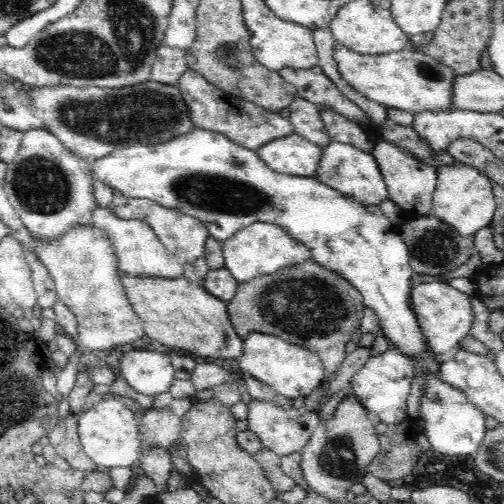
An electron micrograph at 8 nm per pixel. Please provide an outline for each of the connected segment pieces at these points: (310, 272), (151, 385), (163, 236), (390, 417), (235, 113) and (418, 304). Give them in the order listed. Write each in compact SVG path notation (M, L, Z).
M307 260L274 274L260 275L239 283L234 298L227 305L230 320L242 338L255 332L271 334L313 350L320 357L326 369L324 379L320 387L306 396L304 405L304 408L318 413L329 399L332 382L347 357L346 343L352 332L360 330L366 306L359 290L343 276Z
M133 349L119 360L120 374L136 393L156 396L170 392L176 370L170 355L147 349Z
M114 189L113 200L109 207L114 215L122 221L134 219L144 221L156 233L156 236L166 246L168 252L182 265L187 262L194 262L197 258L205 256L205 244L208 237L210 237L210 233L206 225L198 218L179 212L177 209L160 206L157 202L146 198L128 198L126 194L122 194L116 189Z
M390 345L384 353L370 357L364 366L353 376L350 388L360 397L368 414L378 422L399 425L410 419L408 415L408 396L411 394L412 382L416 378L408 357L400 353L396 346Z
M187 68L186 72L178 78L177 87L182 93L182 98L188 105L190 121L195 128L219 131L228 135L242 146L258 150L261 146L273 140L288 136L295 132L295 126L290 118L283 118L278 112L272 112L263 106L254 104L241 96L234 96L205 79L205 76Z
M448 282L414 283L411 303L415 313L418 314L423 333L427 335L427 342L431 343L431 350L435 350L436 354L456 349L464 338L470 336L475 317L470 304L470 295L456 290Z

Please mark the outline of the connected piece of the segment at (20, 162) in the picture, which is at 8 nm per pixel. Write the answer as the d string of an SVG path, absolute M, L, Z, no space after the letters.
M33 127L23 131L20 150L12 162L7 163L8 174L3 187L18 216L37 238L54 238L58 234L64 234L64 230L68 230L76 222L91 223L92 212L97 202L93 189L95 178L90 163L91 161L64 146L55 134L44 127Z

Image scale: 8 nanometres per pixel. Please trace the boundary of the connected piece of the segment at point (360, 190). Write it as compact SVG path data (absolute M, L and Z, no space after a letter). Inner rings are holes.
M330 141L323 147L320 170L315 176L320 179L320 182L327 183L328 186L339 190L345 196L352 197L363 205L386 205L388 203L387 184L377 160L373 153L360 150L359 147Z

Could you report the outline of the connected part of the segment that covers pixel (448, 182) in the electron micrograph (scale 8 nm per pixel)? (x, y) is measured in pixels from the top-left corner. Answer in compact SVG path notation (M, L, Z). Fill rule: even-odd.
M456 161L448 166L440 166L437 172L432 216L462 237L474 236L480 229L489 226L496 210L491 180L477 168Z

